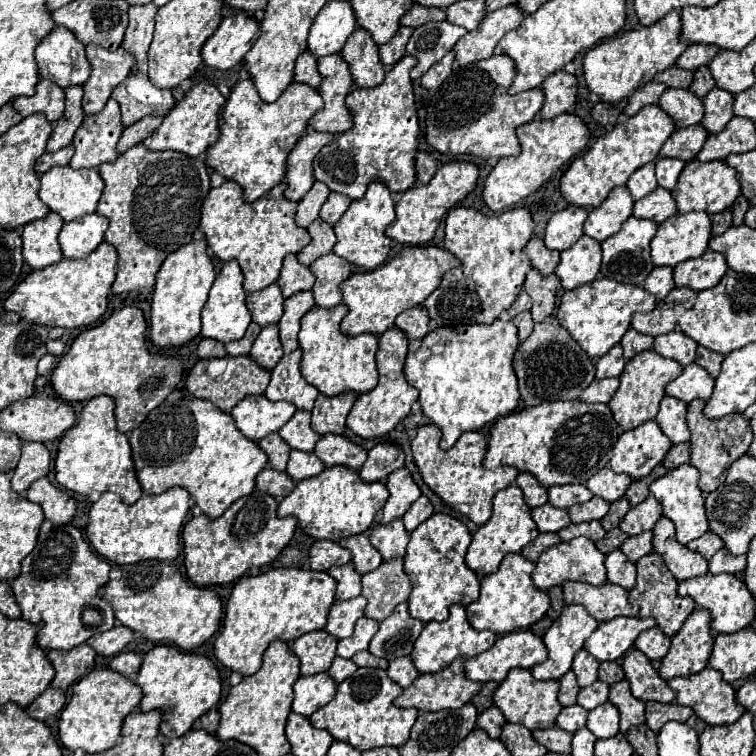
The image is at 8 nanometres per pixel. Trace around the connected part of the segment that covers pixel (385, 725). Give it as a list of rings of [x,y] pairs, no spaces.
[[[357,669],[351,677],[337,685],[337,695],[331,703],[315,711],[309,717],[311,725],[317,729],[325,729],[337,741],[345,741],[359,751],[375,749],[375,747],[399,747],[407,743],[409,731],[417,719],[415,709],[399,709],[393,705],[393,699],[401,695],[401,687],[387,679],[383,669]]]

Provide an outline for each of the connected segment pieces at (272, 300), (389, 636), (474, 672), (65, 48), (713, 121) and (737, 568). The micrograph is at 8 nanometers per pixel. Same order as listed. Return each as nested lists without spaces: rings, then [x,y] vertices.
[[[273,283],[267,289],[261,289],[259,293],[249,293],[245,301],[253,323],[259,327],[273,325],[283,315],[283,295],[279,291],[279,285]]]
[[[399,603],[395,611],[379,623],[379,631],[369,643],[369,651],[375,657],[393,661],[411,653],[415,639],[419,637],[423,623],[409,617],[407,603]]]
[[[515,631],[501,635],[495,645],[477,657],[465,661],[465,673],[471,681],[501,683],[513,667],[531,669],[547,659],[547,649],[541,637],[531,631]]]
[[[65,27],[51,29],[51,33],[37,45],[35,59],[39,65],[39,77],[57,83],[61,89],[83,85],[91,75],[85,47]]]
[[[715,87],[703,99],[705,115],[701,119],[701,125],[707,129],[707,133],[719,133],[719,131],[723,131],[723,127],[733,117],[731,103],[733,103],[733,95],[727,93],[727,91],[723,91],[723,89],[719,89],[719,87]]]
[[[719,549],[711,559],[709,559],[709,573],[741,573],[745,569],[745,555],[731,555],[727,549]]]

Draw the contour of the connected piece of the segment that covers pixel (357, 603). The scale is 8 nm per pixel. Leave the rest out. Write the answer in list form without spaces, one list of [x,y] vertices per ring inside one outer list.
[[[359,595],[351,601],[335,601],[329,609],[329,615],[327,615],[327,625],[325,625],[325,631],[337,639],[343,639],[343,637],[349,637],[353,627],[355,627],[355,621],[359,617],[363,617],[363,607],[367,605],[367,601]]]

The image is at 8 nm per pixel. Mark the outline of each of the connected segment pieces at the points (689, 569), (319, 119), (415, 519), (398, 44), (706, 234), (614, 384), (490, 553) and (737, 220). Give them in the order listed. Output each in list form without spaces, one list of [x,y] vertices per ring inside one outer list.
[[[661,517],[653,527],[653,549],[665,559],[665,565],[677,581],[707,573],[707,561],[675,539],[675,527],[667,517]]]
[[[335,53],[319,59],[317,69],[321,75],[321,85],[317,91],[325,105],[309,119],[309,127],[333,135],[343,133],[351,127],[351,115],[345,109],[345,97],[353,87],[347,63],[343,63],[343,57]]]
[[[421,495],[411,507],[409,511],[403,515],[403,525],[405,529],[411,533],[417,525],[421,525],[425,519],[429,519],[433,515],[433,507],[429,503],[429,499],[425,495]]]
[[[401,27],[391,37],[391,41],[387,41],[385,45],[379,47],[379,59],[385,69],[393,67],[401,57],[405,57],[405,45],[407,45],[407,39],[411,37],[411,33],[413,33],[411,27]]]
[[[703,211],[675,213],[663,221],[651,239],[653,265],[683,263],[687,259],[701,257],[711,239],[711,219]]]
[[[601,379],[593,381],[581,395],[579,399],[585,403],[609,403],[613,397],[613,391],[619,387],[619,379]]]
[[[509,485],[507,489],[501,489],[493,497],[493,515],[473,535],[473,541],[471,541],[471,545],[467,549],[467,555],[465,555],[465,565],[471,571],[475,571],[479,577],[481,575],[491,575],[491,573],[497,571],[501,559],[507,553],[521,553],[521,549],[529,541],[533,541],[537,535],[539,535],[539,531],[537,531],[537,527],[531,519],[531,509],[523,501],[521,489],[517,485]]]
[[[739,195],[735,199],[733,207],[731,207],[731,211],[733,211],[733,225],[741,225],[743,223],[743,217],[745,217],[747,209],[749,209],[749,201],[743,195]]]

